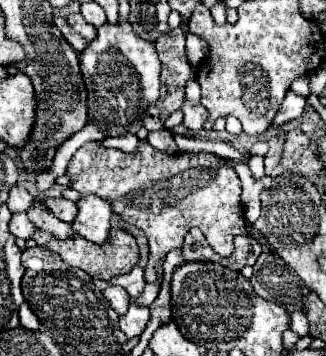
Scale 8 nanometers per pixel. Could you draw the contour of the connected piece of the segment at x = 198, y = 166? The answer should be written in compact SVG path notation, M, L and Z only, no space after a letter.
M146 141L134 153L86 143L68 163L68 177L72 179L72 189L82 195L102 197L112 205L114 213L146 233L150 245L150 259L144 273L146 283L158 283L158 267L164 263L166 253L182 247L192 227L200 227L210 247L222 257L232 253L232 239L236 235L248 233L240 203L240 177L228 159L210 153L196 153L186 161L186 153L164 153Z

